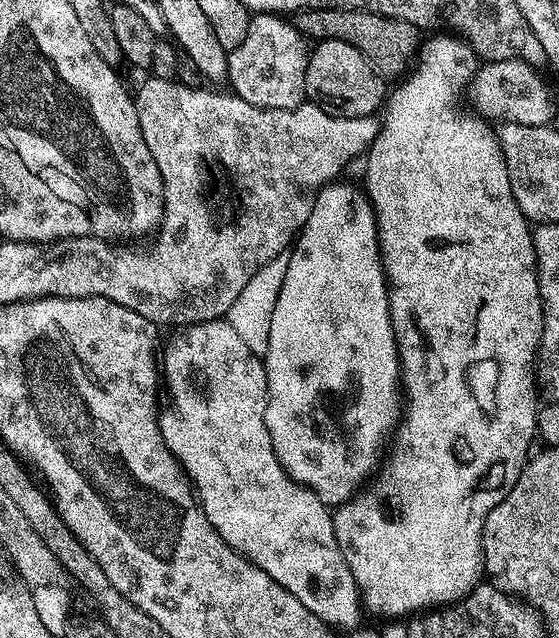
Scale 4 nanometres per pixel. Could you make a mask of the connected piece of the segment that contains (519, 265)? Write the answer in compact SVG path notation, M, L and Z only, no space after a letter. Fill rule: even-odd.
M452 35L435 36L432 40L422 41L417 52L420 64L414 65L415 73L413 68L410 75L396 83L400 84L392 92L390 89L381 112L379 133L365 153L365 191L375 210L375 220L379 223L379 250L383 253L383 267L391 298L391 328L399 342L401 384L406 396L405 417L397 434L399 442L395 446L395 457L391 460L391 473L387 476L387 493L379 497L371 496L368 500L352 498L334 509L333 519L341 554L345 554L349 570L355 576L364 609L368 613L376 612L379 616L387 616L383 618L407 618L424 610L455 604L475 589L485 572L485 518L493 510L493 506L500 504L505 494L509 494L509 490L523 473L523 465L528 463L529 453L532 451L531 439L534 441L537 436L535 363L539 346L543 343L543 303L539 293L539 276L535 272L533 228L525 214L521 214L517 198L513 198L513 186L509 186L509 170L505 166L505 154L499 145L496 129L478 111L470 112L463 101L463 95L466 92L468 95L469 85L475 78L477 57L466 39Z

